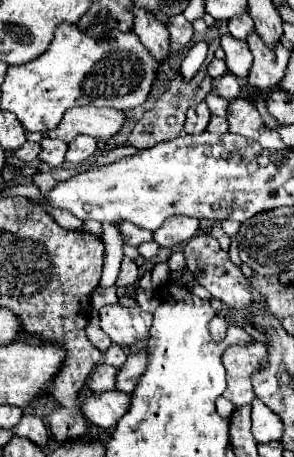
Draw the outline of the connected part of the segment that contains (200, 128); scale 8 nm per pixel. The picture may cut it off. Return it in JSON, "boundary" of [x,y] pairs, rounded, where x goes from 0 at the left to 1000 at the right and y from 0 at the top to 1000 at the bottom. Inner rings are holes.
{"boundary":[[[697,223],[643,236],[636,245],[636,267],[629,267],[629,289],[636,293],[677,293],[677,289],[697,289],[704,271],[711,271],[711,258],[718,258],[718,245],[704,236]]]}

